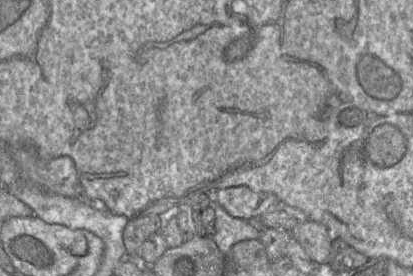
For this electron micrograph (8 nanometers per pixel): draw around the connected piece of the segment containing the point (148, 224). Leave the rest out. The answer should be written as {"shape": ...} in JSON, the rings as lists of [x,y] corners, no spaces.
{"shape":[[[147,215],[145,217],[129,220],[124,232],[123,241],[126,255],[138,258],[139,247],[153,234],[160,232],[163,226],[163,216]]]}

